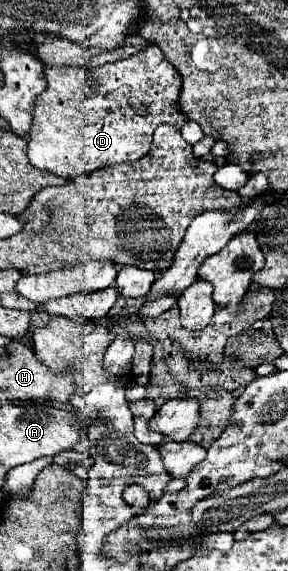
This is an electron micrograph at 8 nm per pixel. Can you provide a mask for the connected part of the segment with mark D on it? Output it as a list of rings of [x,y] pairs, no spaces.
[[[149,44],[145,50],[125,60],[103,64],[95,70],[85,70],[79,66],[67,66],[67,68],[47,66],[45,80],[49,86],[45,92],[39,94],[33,108],[27,155],[33,166],[57,176],[79,178],[111,164],[139,160],[149,152],[153,132],[157,126],[171,124],[181,128],[189,122],[189,118],[183,116],[179,106],[179,94],[183,84],[181,76],[177,74],[175,66],[163,56],[163,52],[153,44]]]

